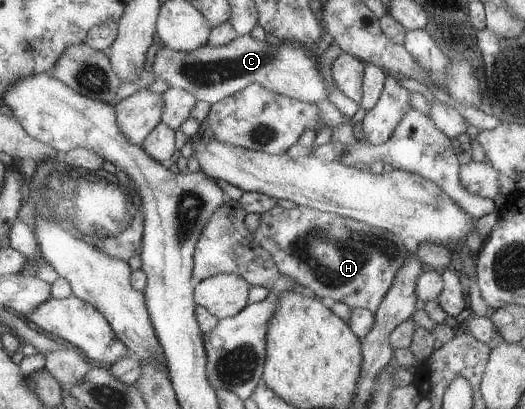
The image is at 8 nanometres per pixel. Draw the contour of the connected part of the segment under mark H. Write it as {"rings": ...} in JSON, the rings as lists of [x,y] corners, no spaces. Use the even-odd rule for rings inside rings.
{"rings":[[[299,205],[293,209],[275,206],[264,212],[261,218],[261,226],[252,235],[271,253],[279,272],[295,279],[305,290],[311,289],[320,299],[333,299],[352,309],[367,309],[374,313],[409,255],[399,235],[335,213],[324,213]]]}

